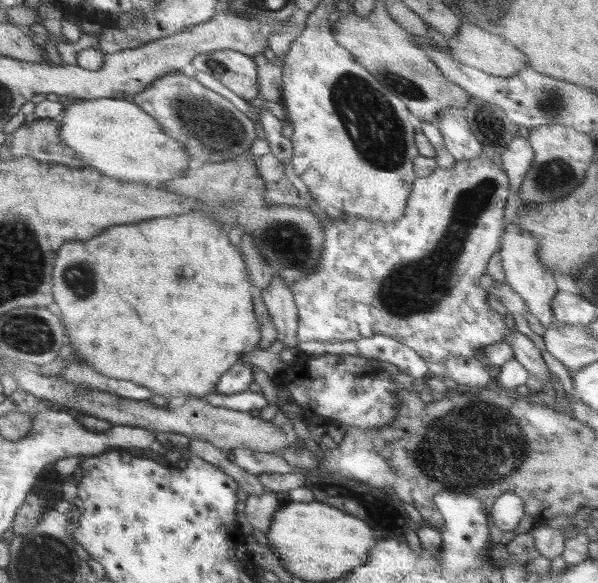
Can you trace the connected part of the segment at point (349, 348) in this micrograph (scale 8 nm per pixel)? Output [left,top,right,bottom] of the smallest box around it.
[320,333,430,378]

